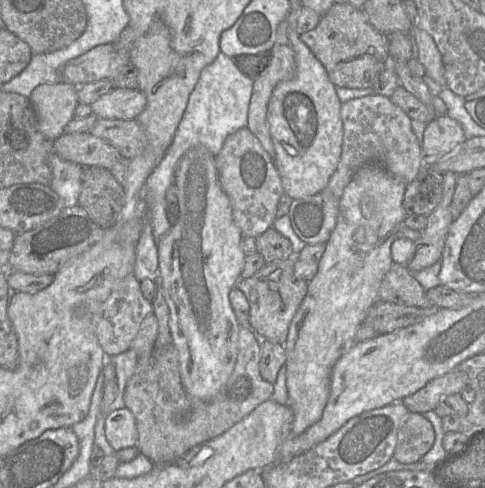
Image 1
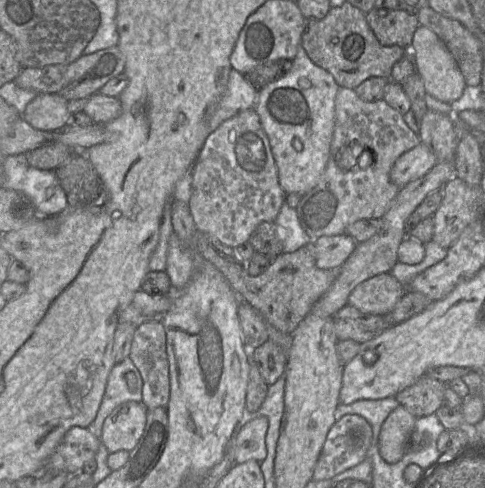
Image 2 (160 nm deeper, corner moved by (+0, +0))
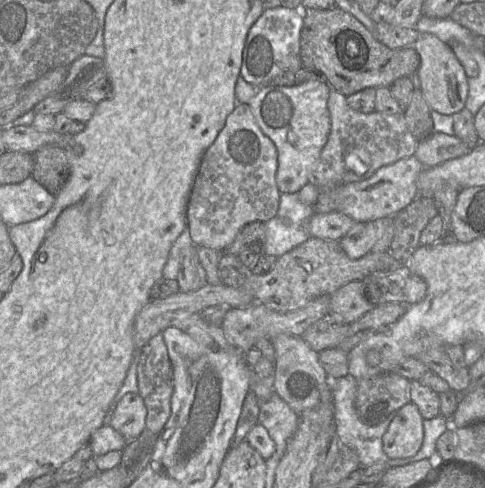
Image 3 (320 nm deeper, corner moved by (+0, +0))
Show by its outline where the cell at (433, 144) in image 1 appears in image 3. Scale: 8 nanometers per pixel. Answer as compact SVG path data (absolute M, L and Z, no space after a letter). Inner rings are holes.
M413 155L380 167L366 180L341 184L331 191L335 210L349 216L355 222L393 217L419 196L416 181L423 169L424 166Z

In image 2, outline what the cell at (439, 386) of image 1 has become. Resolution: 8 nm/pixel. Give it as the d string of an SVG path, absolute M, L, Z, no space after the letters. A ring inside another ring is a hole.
M424 375L409 387L398 392L395 398L416 418L428 416L443 405L447 385L449 383Z

